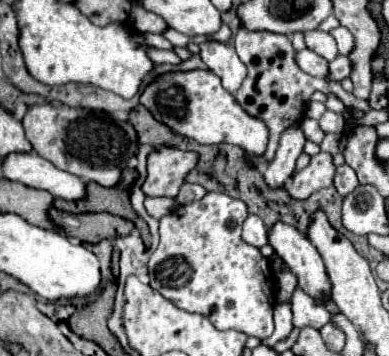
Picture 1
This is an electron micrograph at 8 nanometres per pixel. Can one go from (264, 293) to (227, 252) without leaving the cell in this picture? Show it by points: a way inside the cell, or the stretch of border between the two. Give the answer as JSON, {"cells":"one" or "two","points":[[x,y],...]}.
{"cells":"one","points":[[221,258]]}

